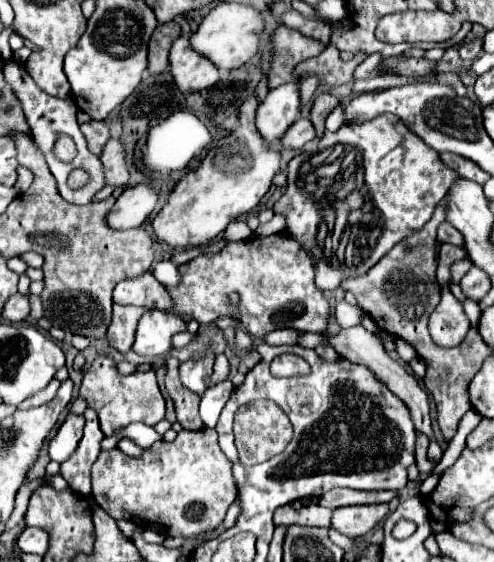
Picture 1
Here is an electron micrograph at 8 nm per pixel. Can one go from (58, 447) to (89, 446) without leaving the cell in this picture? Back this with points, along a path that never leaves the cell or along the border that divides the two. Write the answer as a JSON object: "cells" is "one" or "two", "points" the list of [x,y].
{"cells":"two","points":[[60,465],[71,457],[71,454],[75,452],[83,437],[86,424],[83,415]]}

